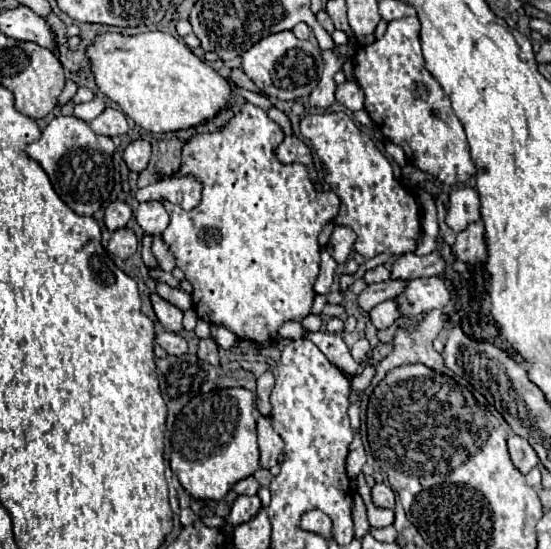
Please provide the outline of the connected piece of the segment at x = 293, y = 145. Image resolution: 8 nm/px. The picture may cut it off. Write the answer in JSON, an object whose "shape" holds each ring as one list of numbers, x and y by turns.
{"shape":[[286,136,286,142,282,142,282,144,278,146,278,150,276,150,276,158,278,158,282,164,302,162,304,166,308,166,310,176,314,178,314,182,316,182,318,188,320,188,320,182,318,182,318,178,316,178,316,170,314,170,314,166,312,166,312,152,310,152,310,148,308,148,302,140,298,140,298,138,294,138,294,136]]}

